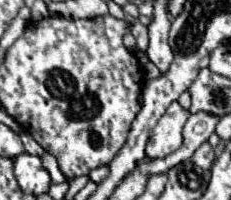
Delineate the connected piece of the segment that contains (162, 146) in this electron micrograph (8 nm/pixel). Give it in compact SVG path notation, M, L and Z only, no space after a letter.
M172 103L148 137L146 157L158 159L174 153L182 145L182 127L188 117L190 113L186 109L182 109L178 103Z

